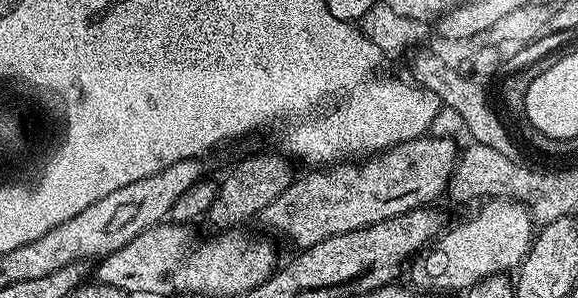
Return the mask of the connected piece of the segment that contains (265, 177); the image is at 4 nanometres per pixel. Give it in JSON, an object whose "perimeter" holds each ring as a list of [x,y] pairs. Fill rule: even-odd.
{"perimeter":[[[286,154],[279,155],[251,155],[243,159],[223,180],[218,180],[219,192],[213,205],[207,210],[206,222],[211,222],[215,229],[233,229],[243,225],[246,219],[254,220],[263,212],[265,205],[273,201],[285,189],[289,189],[293,178],[292,160]]]}

